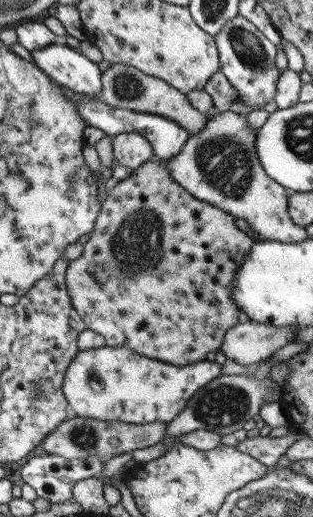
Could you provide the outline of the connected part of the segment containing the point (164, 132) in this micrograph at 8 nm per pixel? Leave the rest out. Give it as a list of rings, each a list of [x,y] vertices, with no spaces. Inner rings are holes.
[[[71,96],[70,99],[74,102],[74,105],[77,107],[79,114],[83,117],[87,126],[101,128],[103,132],[113,137],[123,133],[142,134],[153,145],[154,158],[164,163],[181,152],[182,146],[190,136],[188,130],[185,130],[180,124],[177,124],[177,121],[158,114],[113,108],[105,104],[102,100],[86,100],[86,98],[74,98],[73,96]]]

